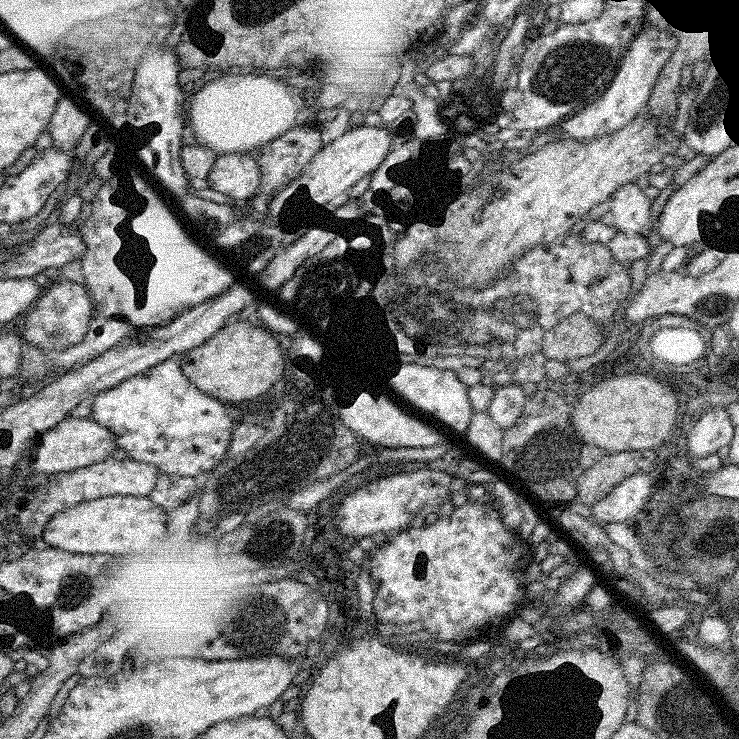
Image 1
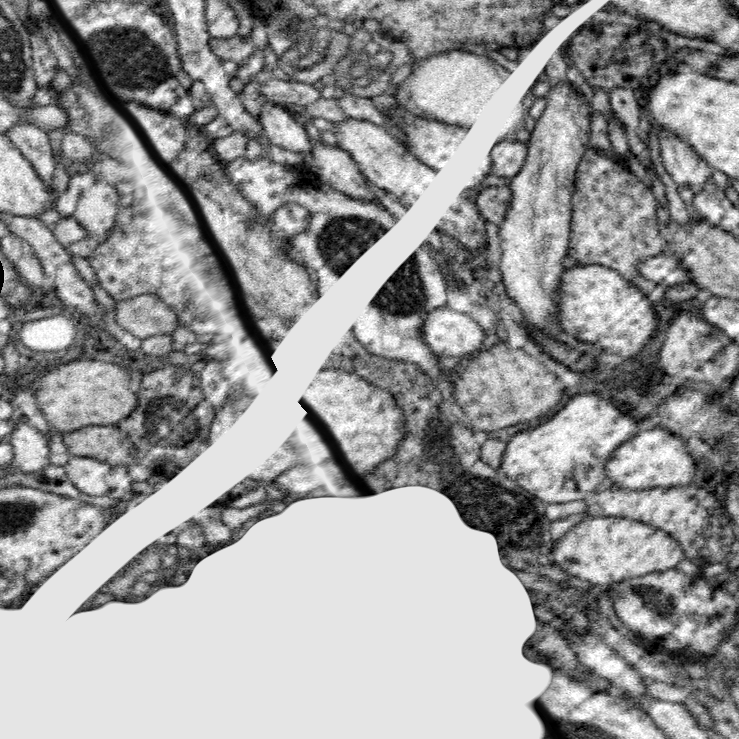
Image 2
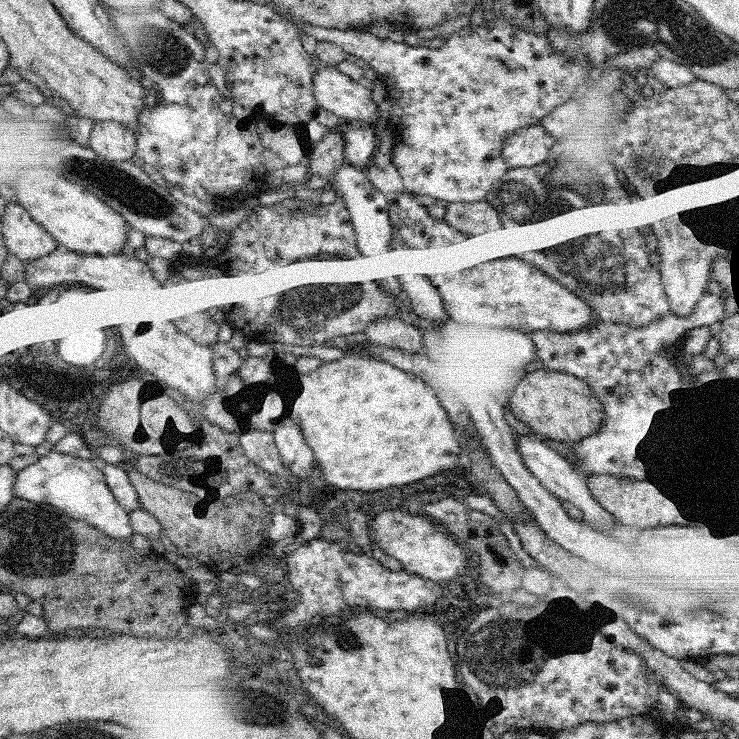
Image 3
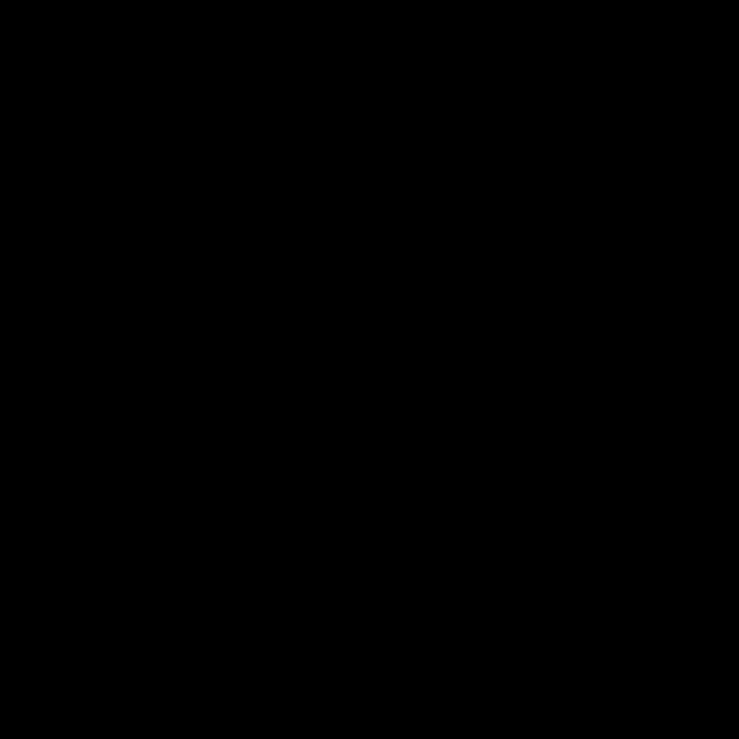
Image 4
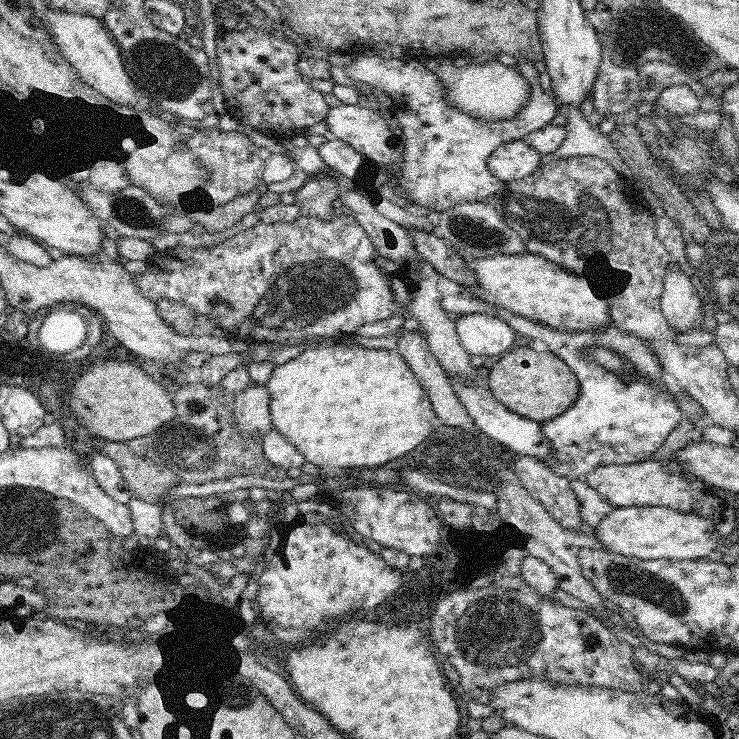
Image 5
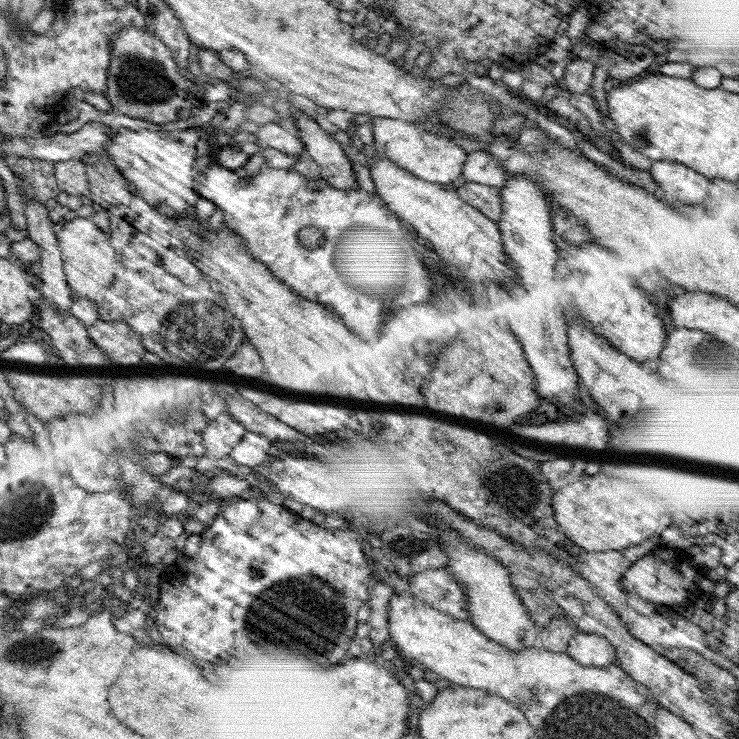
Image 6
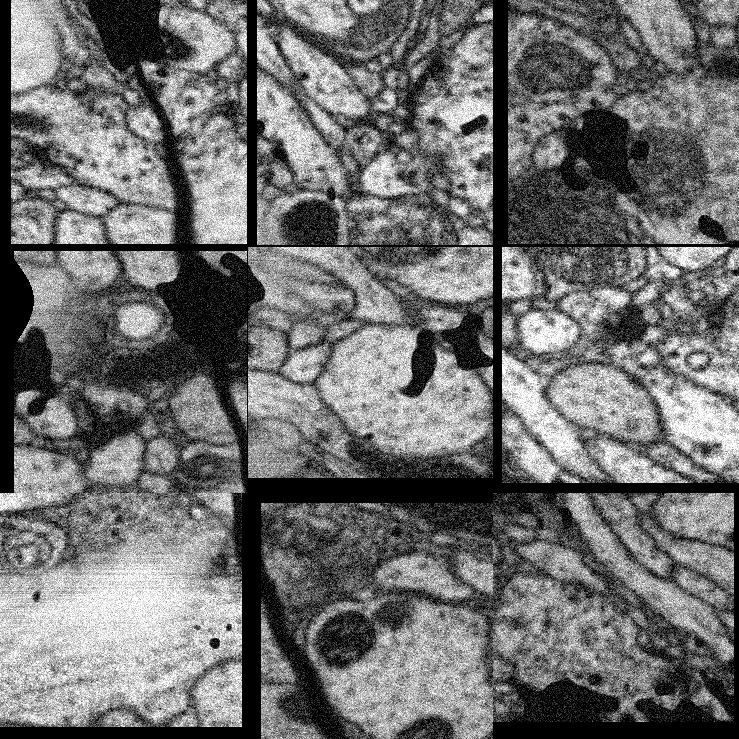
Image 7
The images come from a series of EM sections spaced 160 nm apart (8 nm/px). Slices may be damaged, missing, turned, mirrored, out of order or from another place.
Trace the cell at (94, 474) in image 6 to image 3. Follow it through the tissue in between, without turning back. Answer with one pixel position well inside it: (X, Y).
(123, 491)

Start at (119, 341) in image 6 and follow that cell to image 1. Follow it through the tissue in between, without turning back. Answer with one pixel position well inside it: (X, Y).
(578, 336)

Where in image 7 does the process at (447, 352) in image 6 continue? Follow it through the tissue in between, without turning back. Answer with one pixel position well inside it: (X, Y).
(599, 396)

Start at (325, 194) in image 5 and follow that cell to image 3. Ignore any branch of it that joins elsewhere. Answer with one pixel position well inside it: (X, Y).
(328, 155)

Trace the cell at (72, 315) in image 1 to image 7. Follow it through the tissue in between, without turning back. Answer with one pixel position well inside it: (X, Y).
(709, 167)

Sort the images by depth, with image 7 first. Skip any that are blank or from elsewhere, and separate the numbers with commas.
7, 3, 5, 1, 2, 6

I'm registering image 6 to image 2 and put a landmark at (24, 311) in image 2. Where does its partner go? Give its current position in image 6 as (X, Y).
(11, 335)

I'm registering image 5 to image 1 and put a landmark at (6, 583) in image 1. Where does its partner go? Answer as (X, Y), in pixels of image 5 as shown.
(737, 588)

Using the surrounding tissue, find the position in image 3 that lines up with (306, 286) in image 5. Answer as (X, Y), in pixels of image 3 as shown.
(308, 295)

